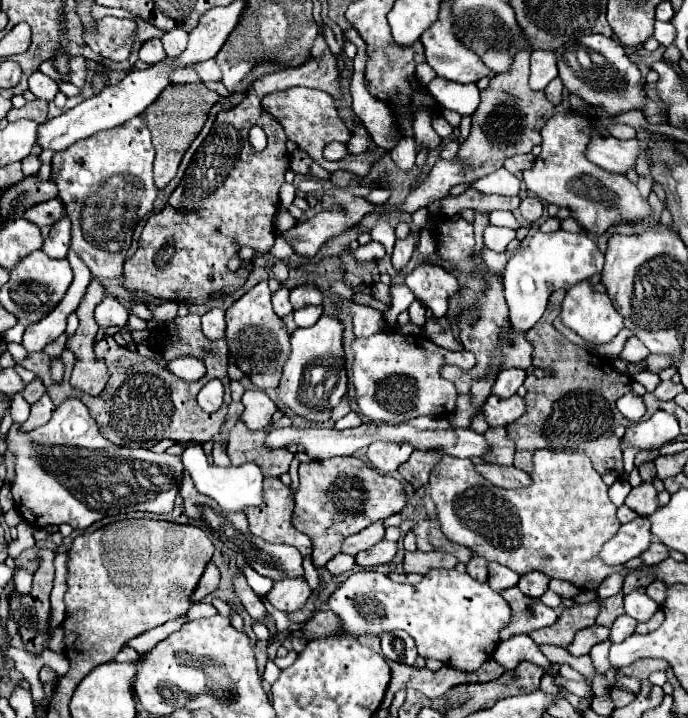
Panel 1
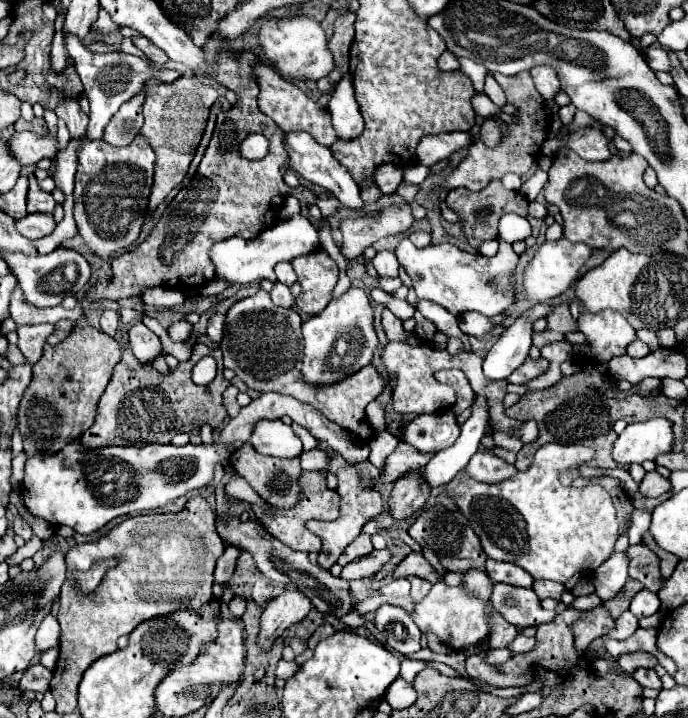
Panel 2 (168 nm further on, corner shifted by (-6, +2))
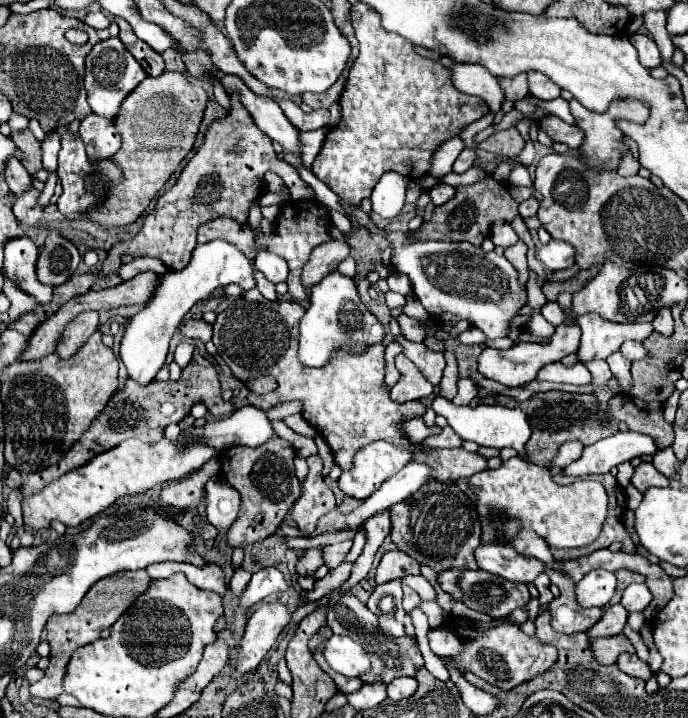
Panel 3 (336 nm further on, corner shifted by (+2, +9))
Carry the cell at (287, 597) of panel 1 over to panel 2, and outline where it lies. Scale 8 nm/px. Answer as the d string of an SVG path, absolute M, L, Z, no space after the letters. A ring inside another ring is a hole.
M284 590L280 596L268 602L260 618L258 644L262 650L270 650L274 638L278 638L286 628L302 622L312 608L312 602L300 590Z

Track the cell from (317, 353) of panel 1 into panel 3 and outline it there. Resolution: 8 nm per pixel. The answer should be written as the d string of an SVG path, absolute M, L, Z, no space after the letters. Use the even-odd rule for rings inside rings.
M332 271L310 291L310 307L300 321L298 357L306 367L322 367L330 361L332 349L340 347L350 349L352 353L360 353L366 347L380 343L384 339L384 333L386 331L382 323L362 305L356 291L356 281L352 277L342 275L340 271Z

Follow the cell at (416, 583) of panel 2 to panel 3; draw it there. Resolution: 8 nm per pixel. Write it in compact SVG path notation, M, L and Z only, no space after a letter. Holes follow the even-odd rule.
M404 585L404 603L402 603L404 611L406 611L406 613L410 613L410 611L412 611L412 609L416 609L418 605L420 605L418 593L416 593L414 589L410 589L408 585Z

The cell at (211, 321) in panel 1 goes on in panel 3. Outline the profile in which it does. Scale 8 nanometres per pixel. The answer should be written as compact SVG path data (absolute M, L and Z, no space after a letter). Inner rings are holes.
M188 319L180 323L180 335L184 335L186 339L202 339L204 343L208 343L212 339L212 327L202 319Z

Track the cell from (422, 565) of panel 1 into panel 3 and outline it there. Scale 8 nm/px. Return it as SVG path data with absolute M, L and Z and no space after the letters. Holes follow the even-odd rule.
M388 551L382 555L382 561L376 569L376 583L388 583L392 579L402 579L404 575L418 575L420 563L402 551Z

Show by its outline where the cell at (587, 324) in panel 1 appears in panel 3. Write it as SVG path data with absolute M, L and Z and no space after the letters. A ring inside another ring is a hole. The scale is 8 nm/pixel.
M588 313L576 319L582 329L580 349L576 353L580 363L592 359L606 359L628 341L644 341L652 335L650 323L610 323L596 313Z

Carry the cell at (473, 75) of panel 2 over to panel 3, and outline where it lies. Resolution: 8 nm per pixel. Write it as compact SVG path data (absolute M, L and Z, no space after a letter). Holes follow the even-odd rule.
M514 108L510 112L505 114L503 120L501 120L500 123L495 124L493 126L493 128L495 130L505 130L512 126L515 126L518 123L518 121L520 121L521 119L526 118L526 117L527 117L527 115L519 112L518 110L516 110Z

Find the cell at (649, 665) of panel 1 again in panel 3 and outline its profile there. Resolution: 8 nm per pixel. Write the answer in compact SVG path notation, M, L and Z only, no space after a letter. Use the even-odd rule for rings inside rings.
M614 635L604 639L592 639L592 653L598 663L612 665L616 663L620 653L634 653L634 647L624 635Z

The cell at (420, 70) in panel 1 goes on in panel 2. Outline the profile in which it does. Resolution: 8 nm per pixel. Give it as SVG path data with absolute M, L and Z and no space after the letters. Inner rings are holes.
M446 50L438 59L438 67L441 71L455 71L460 68L457 58Z

